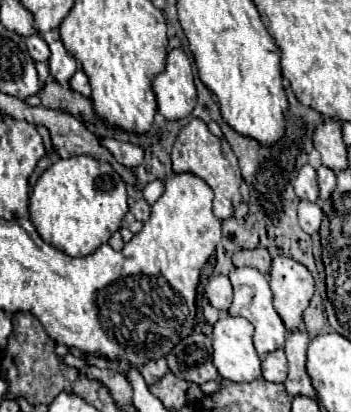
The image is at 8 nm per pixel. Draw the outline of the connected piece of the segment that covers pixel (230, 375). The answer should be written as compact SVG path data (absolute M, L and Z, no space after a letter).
M221 312L219 320L213 326L213 364L217 366L221 378L233 382L251 382L261 376L261 362L253 346L253 324L249 320Z

